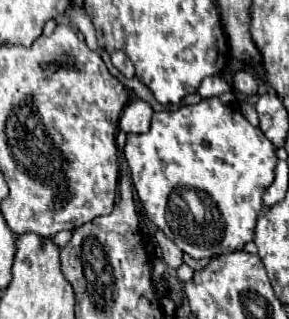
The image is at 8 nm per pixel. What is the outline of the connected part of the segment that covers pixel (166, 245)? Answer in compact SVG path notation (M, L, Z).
M159 230L155 234L155 239L159 246L161 246L161 252L163 252L163 260L165 260L165 264L169 266L169 268L179 268L181 264L183 264L183 252Z

